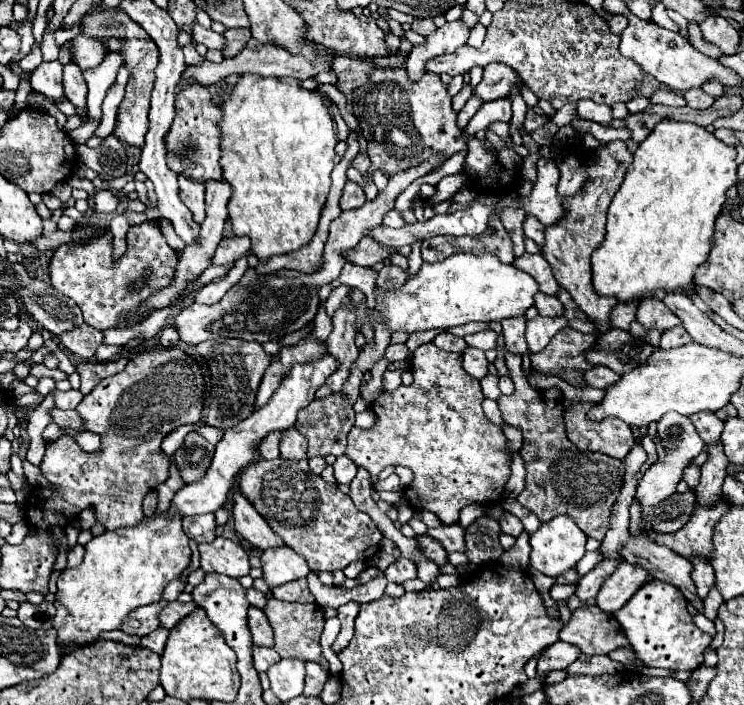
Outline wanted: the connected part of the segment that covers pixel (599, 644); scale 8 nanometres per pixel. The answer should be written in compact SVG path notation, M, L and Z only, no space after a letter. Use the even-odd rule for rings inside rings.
M592 606L572 612L568 624L560 632L560 640L576 644L588 656L608 654L620 646L630 646L616 618Z

